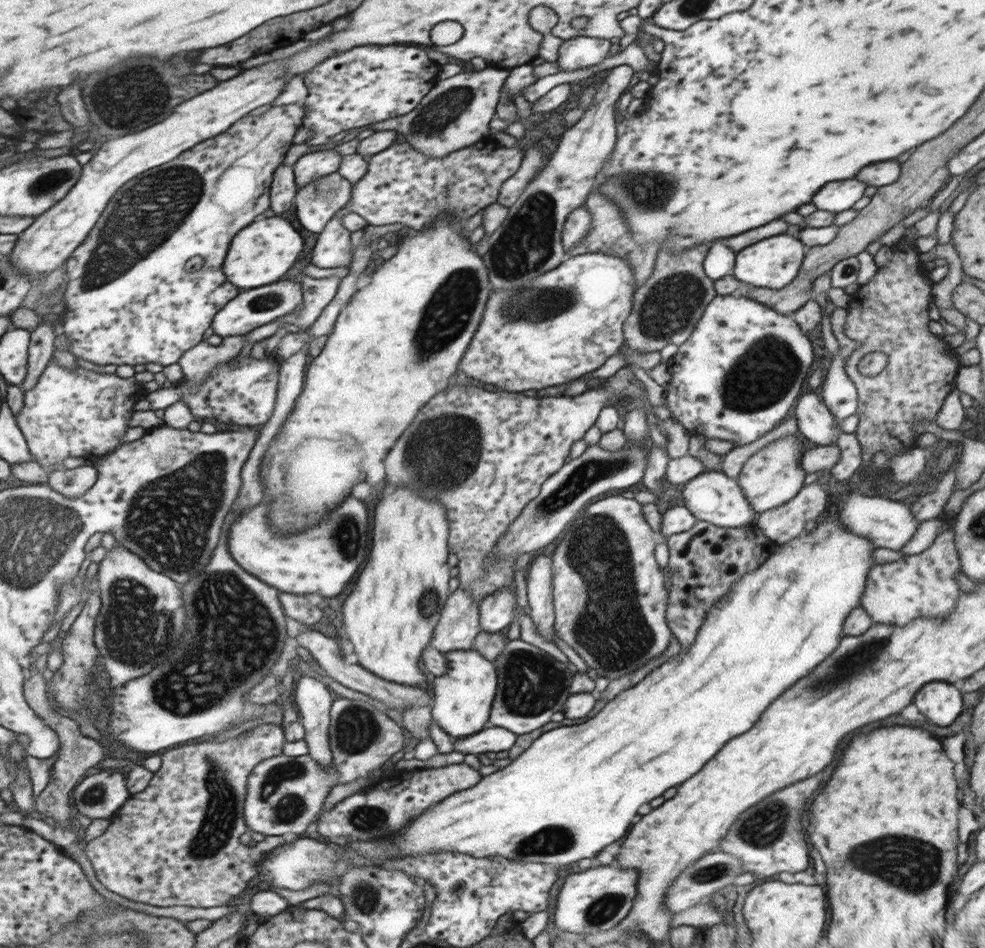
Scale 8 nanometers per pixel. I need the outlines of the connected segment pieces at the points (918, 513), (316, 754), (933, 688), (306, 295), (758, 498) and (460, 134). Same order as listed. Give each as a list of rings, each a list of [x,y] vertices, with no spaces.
[[[959,461],[953,463],[947,474],[938,484],[935,492],[923,495],[910,506],[910,513],[918,522],[921,523],[924,520],[937,517],[944,511],[944,507],[948,500],[950,500],[956,484],[955,472],[959,464]]]
[[[309,675],[297,676],[294,692],[298,715],[305,728],[308,754],[323,767],[333,764],[329,745],[330,711],[334,700],[327,685]]]
[[[930,682],[916,694],[918,710],[938,726],[950,726],[962,712],[962,697],[957,686],[948,682]]]
[[[308,275],[304,276],[302,278],[304,308],[299,313],[284,316],[285,322],[296,324],[302,328],[302,331],[298,333],[307,331],[326,308],[326,305],[334,298],[340,281],[341,279],[336,276],[318,279]]]
[[[799,434],[788,435],[778,439],[778,442],[768,444],[768,447],[764,447],[762,451],[758,451],[754,457],[750,457],[744,463],[736,480],[742,488],[748,504],[757,515],[786,504],[804,487],[807,475],[805,470],[802,470],[799,460],[807,446],[807,442]]]
[[[490,64],[480,72],[462,72],[452,78],[438,80],[412,112],[374,123],[370,127],[375,132],[396,131],[400,137],[406,137],[418,152],[432,158],[446,156],[477,143],[486,135],[493,135],[490,121],[496,116],[496,104],[500,100],[500,90],[506,76],[506,69],[496,70],[496,66]]]

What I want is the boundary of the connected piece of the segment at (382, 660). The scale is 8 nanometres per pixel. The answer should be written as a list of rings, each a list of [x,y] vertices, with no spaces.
[[[400,486],[400,488],[392,488],[386,496],[380,496],[378,502],[376,502],[376,508],[374,508],[374,526],[372,526],[372,546],[370,546],[370,554],[368,554],[368,560],[354,584],[354,590],[350,592],[350,596],[346,598],[342,608],[344,612],[340,612],[340,616],[343,617],[342,623],[345,622],[346,630],[348,633],[348,640],[351,642],[349,650],[356,652],[358,656],[358,664],[362,665],[369,672],[373,672],[380,678],[389,680],[390,682],[400,683],[403,685],[420,685],[426,681],[424,676],[426,673],[420,671],[418,662],[421,660],[421,654],[428,646],[428,643],[432,640],[434,634],[434,627],[438,624],[442,607],[449,597],[448,580],[450,580],[450,569],[448,567],[448,532],[449,532],[449,520],[447,519],[446,510],[440,502],[434,502],[434,500],[422,500],[420,494],[414,494],[414,490],[406,488],[406,486]]]

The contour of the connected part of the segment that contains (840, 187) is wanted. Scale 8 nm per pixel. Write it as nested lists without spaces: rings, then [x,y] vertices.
[[[855,178],[829,182],[814,194],[812,204],[820,211],[842,213],[864,196],[866,187]]]

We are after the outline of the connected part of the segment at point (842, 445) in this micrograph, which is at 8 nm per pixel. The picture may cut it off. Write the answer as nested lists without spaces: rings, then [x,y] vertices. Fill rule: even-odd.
[[[840,434],[836,446],[840,449],[840,459],[831,468],[836,480],[851,478],[863,464],[862,450],[858,438],[853,434]]]

